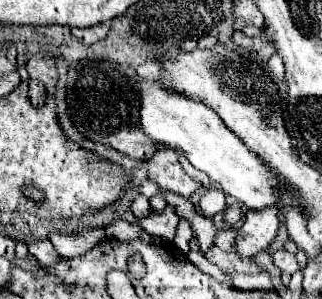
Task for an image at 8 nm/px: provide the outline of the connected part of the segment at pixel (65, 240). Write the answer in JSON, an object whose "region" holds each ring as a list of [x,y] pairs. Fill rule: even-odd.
{"region":[[[98,228],[98,230],[84,230],[84,232],[78,232],[74,236],[66,236],[66,234],[60,234],[60,232],[50,234],[50,240],[52,240],[54,248],[64,258],[82,256],[88,250],[92,250],[94,246],[98,246],[98,242],[102,242],[104,238],[106,238],[106,234],[104,234],[102,228]]]}

